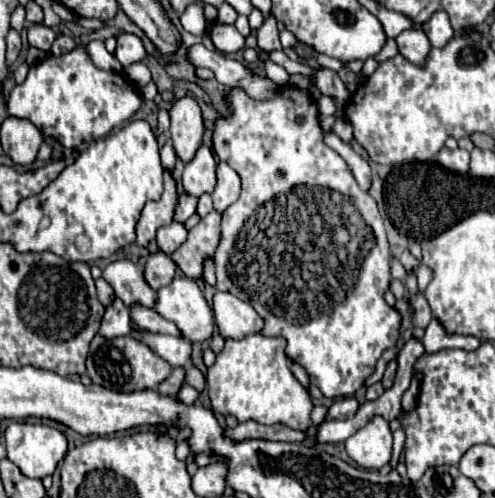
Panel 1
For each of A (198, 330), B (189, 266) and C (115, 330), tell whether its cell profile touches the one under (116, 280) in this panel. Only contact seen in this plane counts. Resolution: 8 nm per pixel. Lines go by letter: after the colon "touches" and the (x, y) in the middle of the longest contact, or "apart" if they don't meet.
A: touches (156, 300)
B: apart
C: touches (122, 301)

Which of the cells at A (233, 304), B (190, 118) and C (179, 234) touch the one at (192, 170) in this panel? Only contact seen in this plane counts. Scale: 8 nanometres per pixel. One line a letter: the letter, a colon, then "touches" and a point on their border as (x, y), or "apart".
A: apart
B: touches (194, 154)
C: apart

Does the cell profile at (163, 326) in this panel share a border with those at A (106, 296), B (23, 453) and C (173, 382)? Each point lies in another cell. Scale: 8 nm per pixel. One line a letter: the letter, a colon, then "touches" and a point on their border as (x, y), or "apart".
A: apart
B: apart
C: apart

